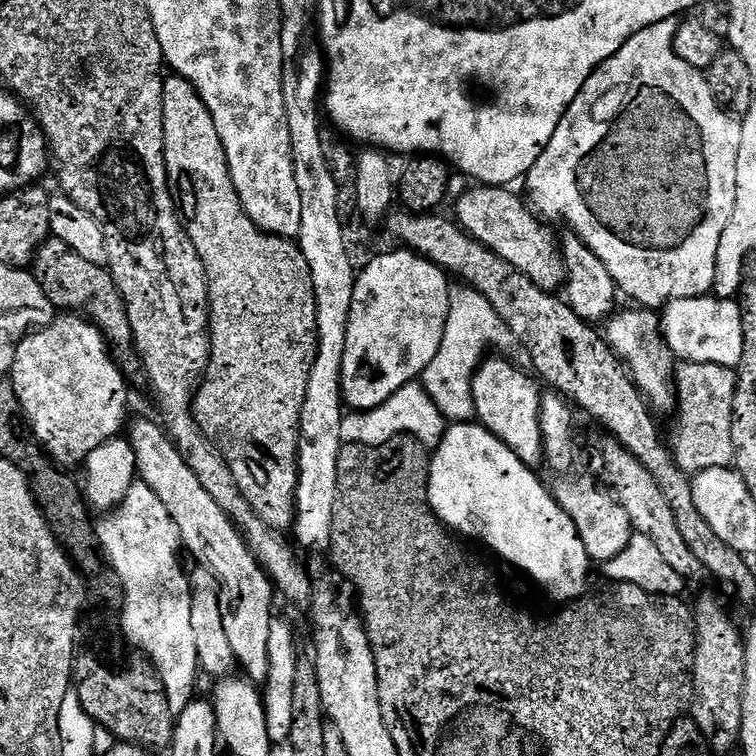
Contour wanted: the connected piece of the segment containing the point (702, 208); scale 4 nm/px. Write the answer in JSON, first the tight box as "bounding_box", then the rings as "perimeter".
{"bounding_box":[524,17,742,310],"perimeter":[[[672,17],[647,27],[631,36],[614,55],[600,64],[592,72],[586,86],[579,91],[578,97],[574,98],[572,105],[567,108],[567,114],[559,123],[558,130],[554,130],[549,147],[543,151],[524,179],[531,207],[549,221],[566,221],[571,227],[569,229],[604,263],[606,270],[610,270],[610,274],[619,282],[619,291],[623,295],[625,292],[630,299],[640,303],[637,305],[648,310],[660,310],[674,300],[706,296],[713,291],[716,283],[718,242],[722,242],[722,230],[726,230],[726,222],[730,222],[730,214],[734,214],[736,201],[736,167],[739,143],[742,142],[740,120],[716,105],[707,77],[699,69],[683,62],[673,51],[673,38],[679,25],[679,19]]]}

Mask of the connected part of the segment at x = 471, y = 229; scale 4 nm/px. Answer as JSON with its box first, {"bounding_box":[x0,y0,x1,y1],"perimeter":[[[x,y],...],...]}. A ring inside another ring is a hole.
{"bounding_box":[455,186,566,293],"perimeter":[[[472,186],[469,192],[467,189],[455,201],[455,219],[473,240],[486,245],[494,254],[510,262],[510,266],[526,274],[544,291],[555,293],[556,287],[559,284],[561,287],[566,280],[564,257],[558,247],[558,240],[552,237],[551,230],[547,228],[549,225],[542,222],[541,217],[512,191],[508,186]]]}

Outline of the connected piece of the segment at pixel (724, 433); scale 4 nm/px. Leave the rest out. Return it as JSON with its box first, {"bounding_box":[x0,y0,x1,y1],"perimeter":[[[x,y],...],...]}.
{"bounding_box":[670,363,736,474],"perimeter":[[[685,363],[674,377],[674,392],[678,397],[678,408],[680,404],[680,420],[684,423],[684,432],[670,440],[670,451],[676,457],[676,465],[689,474],[715,468],[732,468],[736,463],[732,437],[735,371],[713,364]]]}

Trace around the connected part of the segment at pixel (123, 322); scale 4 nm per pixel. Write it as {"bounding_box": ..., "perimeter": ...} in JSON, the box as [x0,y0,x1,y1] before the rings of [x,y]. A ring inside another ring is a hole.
{"bounding_box":[34,238,142,377],"perimeter":[[[49,238],[36,252],[34,275],[46,298],[50,298],[53,308],[79,314],[95,324],[125,377],[141,375],[142,365],[136,352],[134,334],[130,330],[128,311],[111,271],[105,265],[86,262],[86,258],[82,258],[82,254],[74,254],[74,250],[66,246],[66,242]]]}

